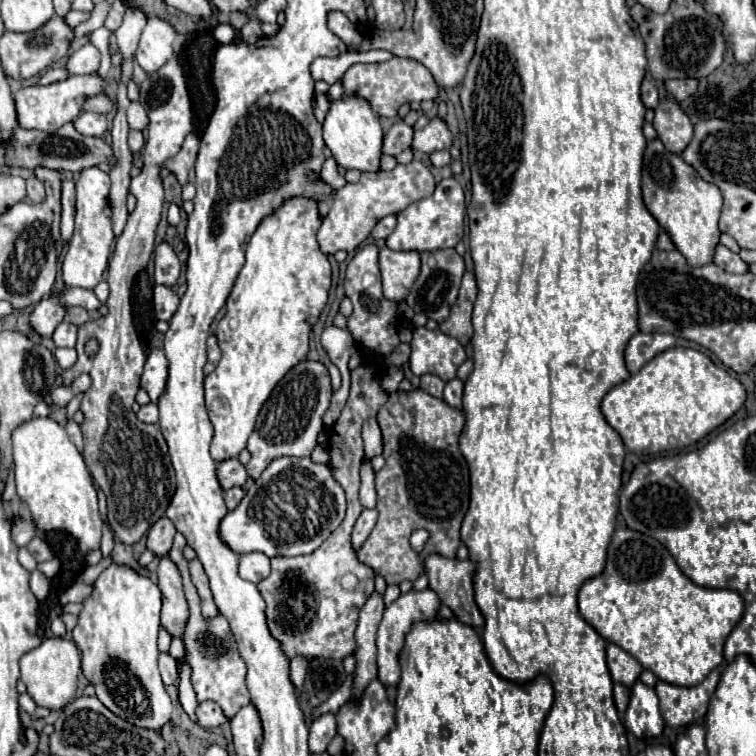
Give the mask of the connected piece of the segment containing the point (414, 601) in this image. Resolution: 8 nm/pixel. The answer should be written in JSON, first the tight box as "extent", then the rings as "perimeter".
{"extent":[377,588,439,686],"perimeter":[[[425,588],[425,590],[409,590],[405,594],[401,594],[393,604],[389,604],[383,612],[383,620],[379,624],[379,630],[377,630],[377,648],[379,648],[379,656],[377,656],[377,664],[379,664],[379,680],[385,684],[385,686],[395,686],[399,682],[399,662],[397,662],[397,656],[403,648],[403,640],[405,640],[405,634],[409,632],[411,624],[417,622],[417,620],[431,620],[437,616],[437,608],[439,608],[439,596],[431,590],[431,588]]]}

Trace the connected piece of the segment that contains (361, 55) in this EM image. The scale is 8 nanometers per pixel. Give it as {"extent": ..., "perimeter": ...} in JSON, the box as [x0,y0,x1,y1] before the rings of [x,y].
{"extent":[311,52,375,84],"perimeter":[[[345,52],[339,58],[317,58],[311,64],[311,74],[315,80],[325,80],[327,84],[335,84],[343,78],[349,66],[357,62],[375,62],[375,52]]]}

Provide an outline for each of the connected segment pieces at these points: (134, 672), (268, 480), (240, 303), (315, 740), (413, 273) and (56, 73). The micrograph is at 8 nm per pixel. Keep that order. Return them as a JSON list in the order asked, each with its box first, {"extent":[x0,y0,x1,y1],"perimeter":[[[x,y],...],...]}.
[{"extent":[73,564,173,732],"perimeter":[[[111,564],[95,580],[93,594],[83,606],[73,640],[81,652],[83,674],[95,686],[97,698],[119,718],[161,732],[171,720],[173,704],[157,668],[157,630],[161,626],[157,584],[127,566]]]},{"extent":[219,458,345,556],"perimeter":[[[277,458],[267,466],[259,480],[245,492],[243,500],[233,512],[227,512],[223,522],[219,524],[219,536],[231,550],[237,554],[247,552],[263,552],[265,556],[299,556],[311,554],[321,542],[343,522],[345,518],[345,492],[331,476],[325,464],[313,464],[311,458]]]},{"extent":[205,196,331,462],"perimeter":[[[295,196],[287,198],[279,210],[273,210],[267,218],[263,218],[247,244],[247,260],[225,304],[227,314],[219,320],[215,330],[223,356],[217,368],[205,378],[205,406],[215,428],[211,442],[211,456],[215,462],[233,458],[245,448],[247,438],[253,432],[255,418],[271,390],[295,364],[307,356],[309,332],[319,320],[331,288],[331,264],[319,250],[317,242],[319,226],[321,214],[317,210],[317,202],[313,198]]]},{"extent":[309,712,337,752],"perimeter":[[[331,712],[323,714],[321,718],[317,718],[311,724],[311,730],[309,730],[309,750],[311,752],[325,752],[327,744],[333,740],[335,734],[337,734],[337,720],[335,720],[335,716]]]},{"extent":[379,246,421,300],"perimeter":[[[387,246],[379,252],[379,266],[381,266],[381,280],[383,280],[383,294],[389,300],[405,300],[409,294],[415,278],[419,276],[421,254],[417,250],[401,252],[391,250]]]},{"extent":[39,66,69,84],"perimeter":[[[55,66],[55,68],[49,68],[45,74],[39,76],[39,82],[41,84],[53,84],[53,82],[59,82],[59,80],[65,80],[69,74],[65,68],[61,66]]]}]

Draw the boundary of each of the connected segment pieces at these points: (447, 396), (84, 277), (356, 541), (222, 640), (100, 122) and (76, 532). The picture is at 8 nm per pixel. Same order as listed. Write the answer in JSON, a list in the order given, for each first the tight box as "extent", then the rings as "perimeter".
[{"extent":[443,378,463,408],"perimeter":[[[459,378],[449,380],[447,386],[445,386],[443,400],[449,406],[453,406],[453,408],[461,408],[461,400],[463,400],[463,380],[459,380]]]},{"extent":[63,166,115,288],"perimeter":[[[97,166],[85,168],[75,182],[75,189],[75,234],[63,258],[63,280],[65,286],[95,288],[103,280],[103,272],[107,268],[111,254],[111,244],[115,240],[111,224],[111,206],[109,206],[109,174],[105,174]]]},{"extent":[353,508,379,550],"perimeter":[[[373,508],[373,510],[363,510],[361,516],[357,518],[355,528],[353,528],[353,546],[355,546],[355,550],[359,550],[359,546],[365,542],[365,538],[371,534],[371,530],[377,522],[377,516],[379,516],[379,512]]]},{"extent":[169,534,249,720],"perimeter":[[[175,534],[175,542],[173,542],[173,548],[169,552],[169,558],[177,564],[179,572],[181,572],[181,578],[183,578],[183,588],[185,588],[185,598],[189,602],[189,620],[187,620],[187,626],[185,626],[185,656],[187,656],[187,662],[191,664],[193,668],[193,674],[191,674],[191,684],[197,692],[197,700],[203,702],[203,700],[213,700],[221,706],[223,714],[227,720],[233,718],[233,714],[249,704],[249,694],[247,694],[247,684],[245,684],[245,676],[247,676],[247,666],[243,662],[243,658],[239,656],[237,652],[237,646],[235,646],[235,638],[231,634],[231,628],[229,628],[229,622],[223,618],[223,616],[217,616],[213,620],[205,620],[199,612],[199,594],[191,582],[191,576],[189,576],[189,570],[187,570],[187,560],[183,556],[183,548],[187,546],[187,540],[183,538],[183,534]]]},{"extent":[73,112,107,136],"perimeter":[[[81,112],[73,126],[83,136],[103,136],[103,132],[107,130],[107,118],[95,112]]]},{"extent":[13,418,101,554],"perimeter":[[[31,418],[17,426],[13,434],[13,460],[17,494],[23,498],[41,530],[65,530],[79,542],[83,554],[101,542],[101,518],[97,506],[97,486],[83,456],[69,440],[67,430],[53,418]]]}]

